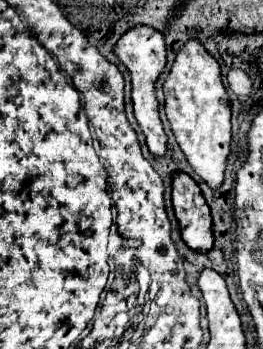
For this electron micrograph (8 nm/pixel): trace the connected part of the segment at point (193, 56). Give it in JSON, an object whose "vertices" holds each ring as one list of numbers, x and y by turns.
{"vertices":[[196,37,188,39,176,53,176,59,164,81,164,95,166,117,188,163,212,189,220,187,224,181,226,159,230,155,232,141,230,101,220,81,220,65]]}

